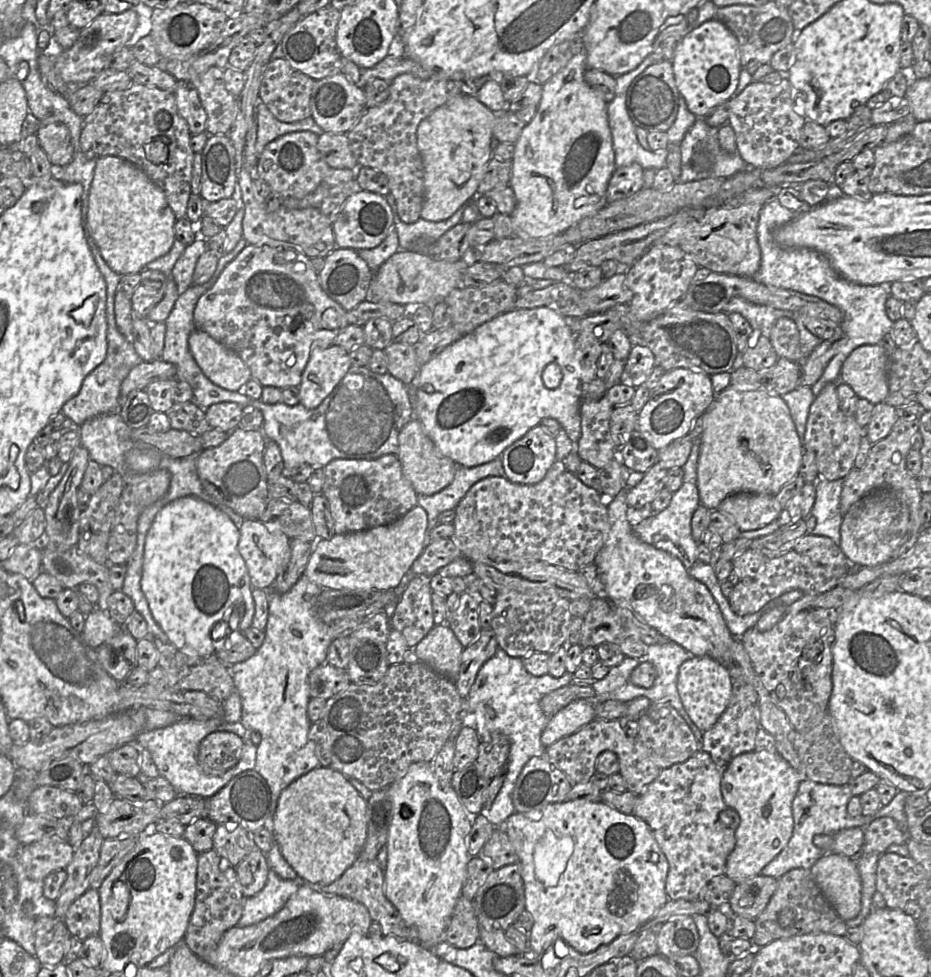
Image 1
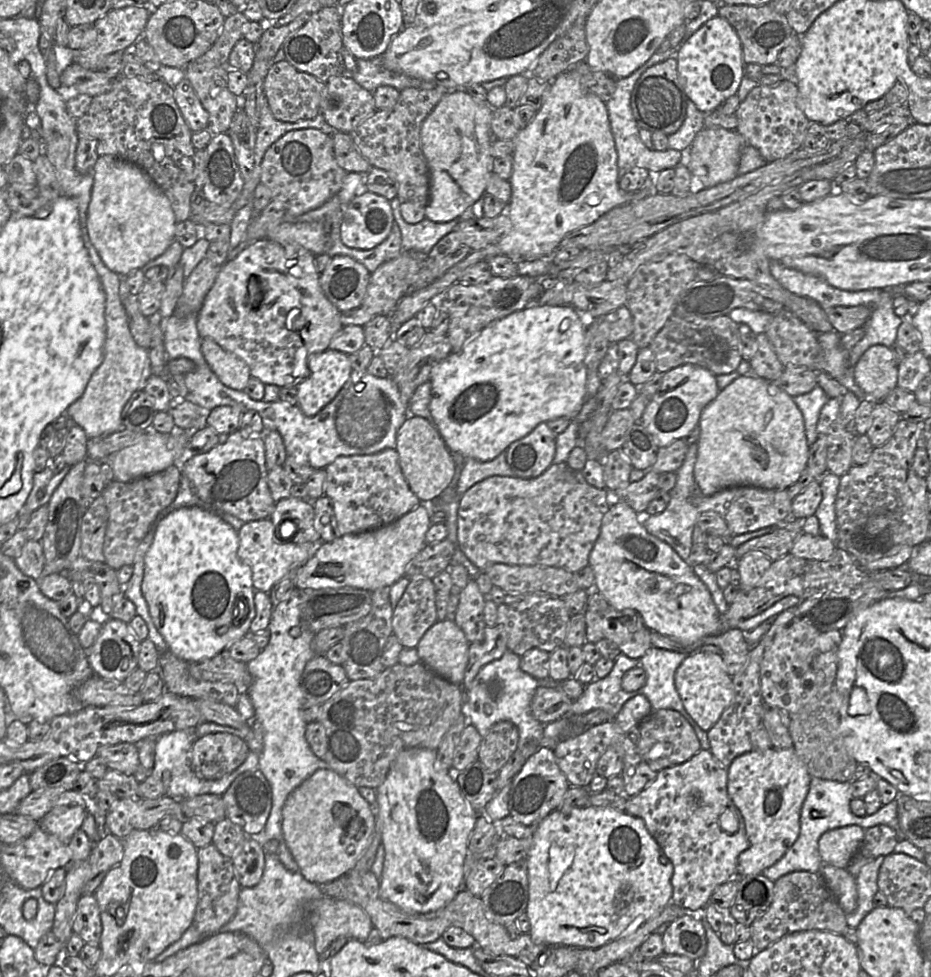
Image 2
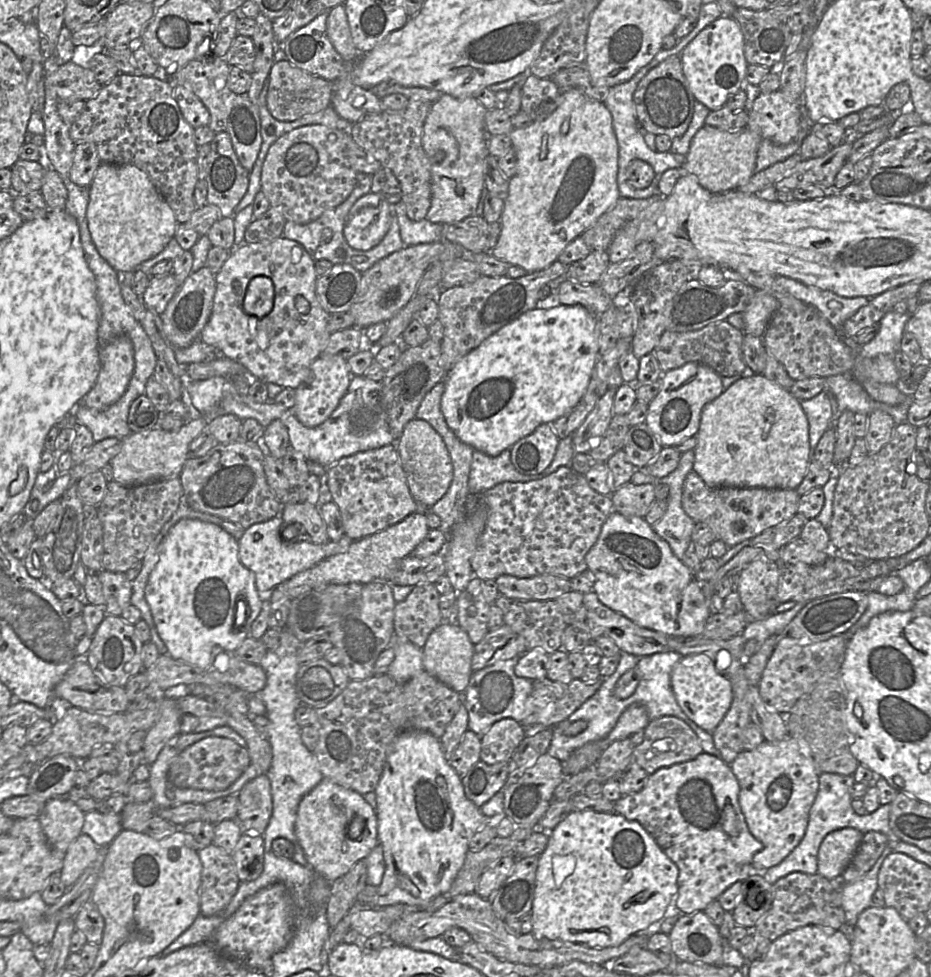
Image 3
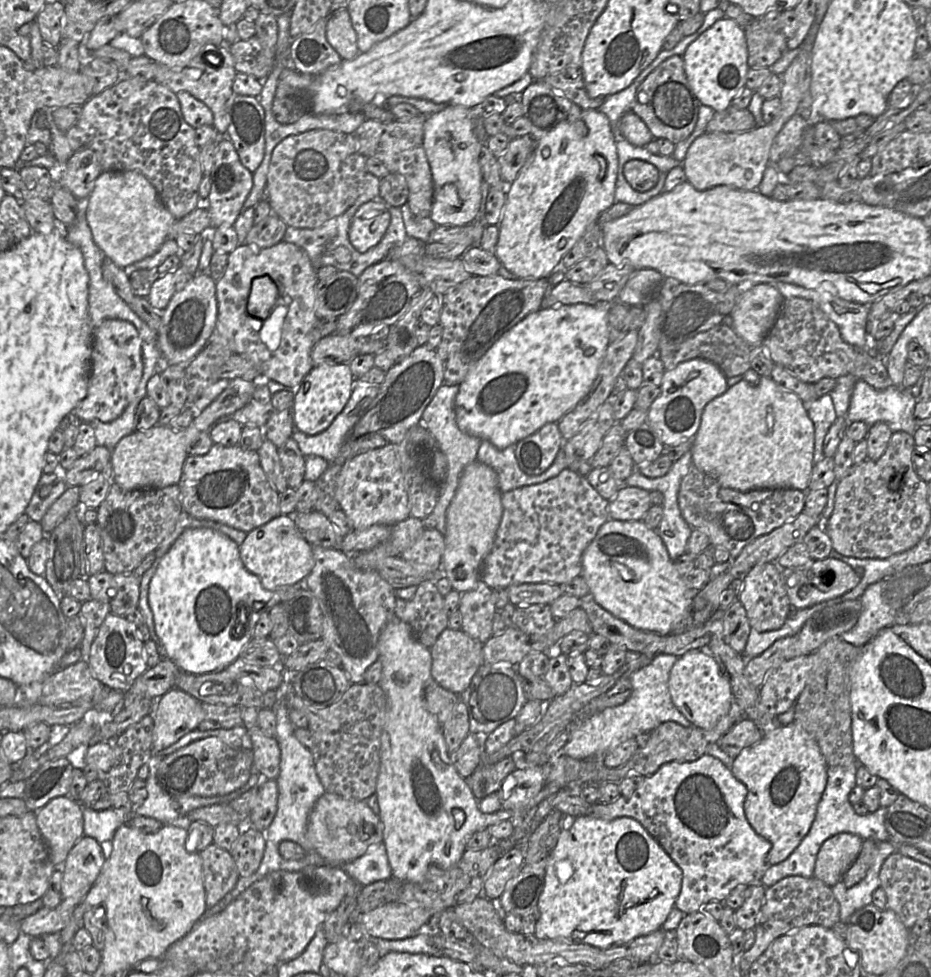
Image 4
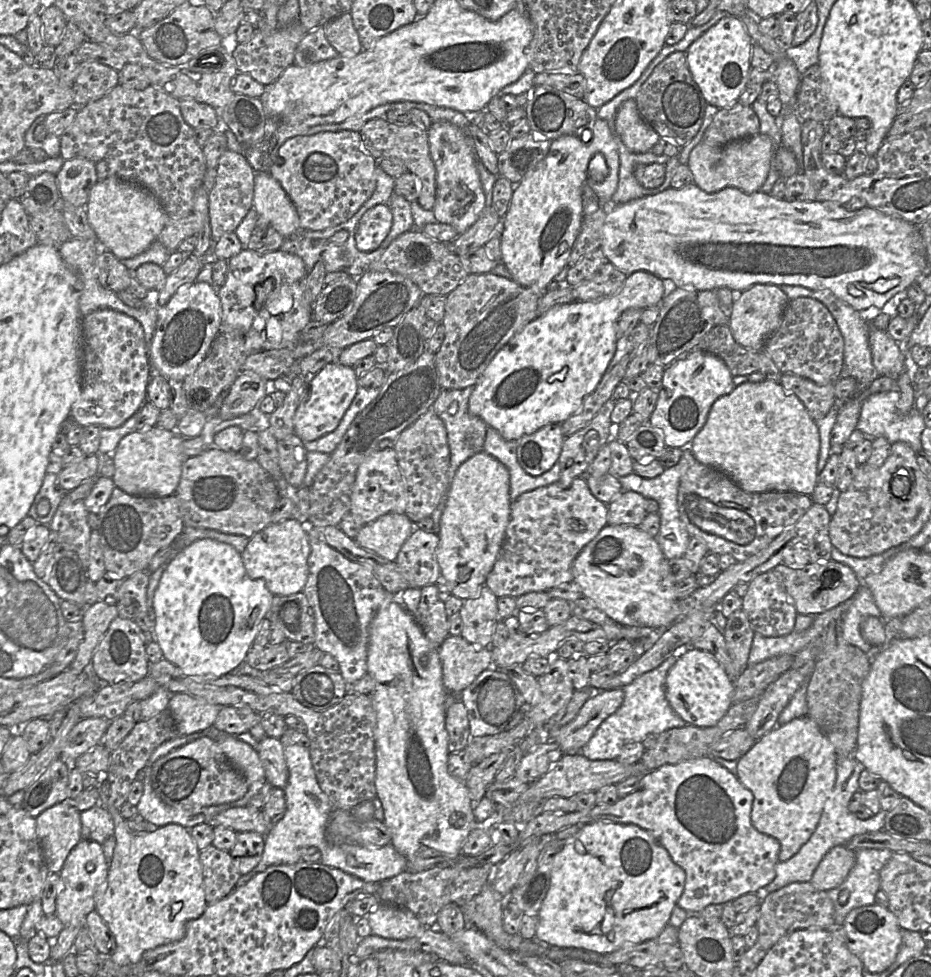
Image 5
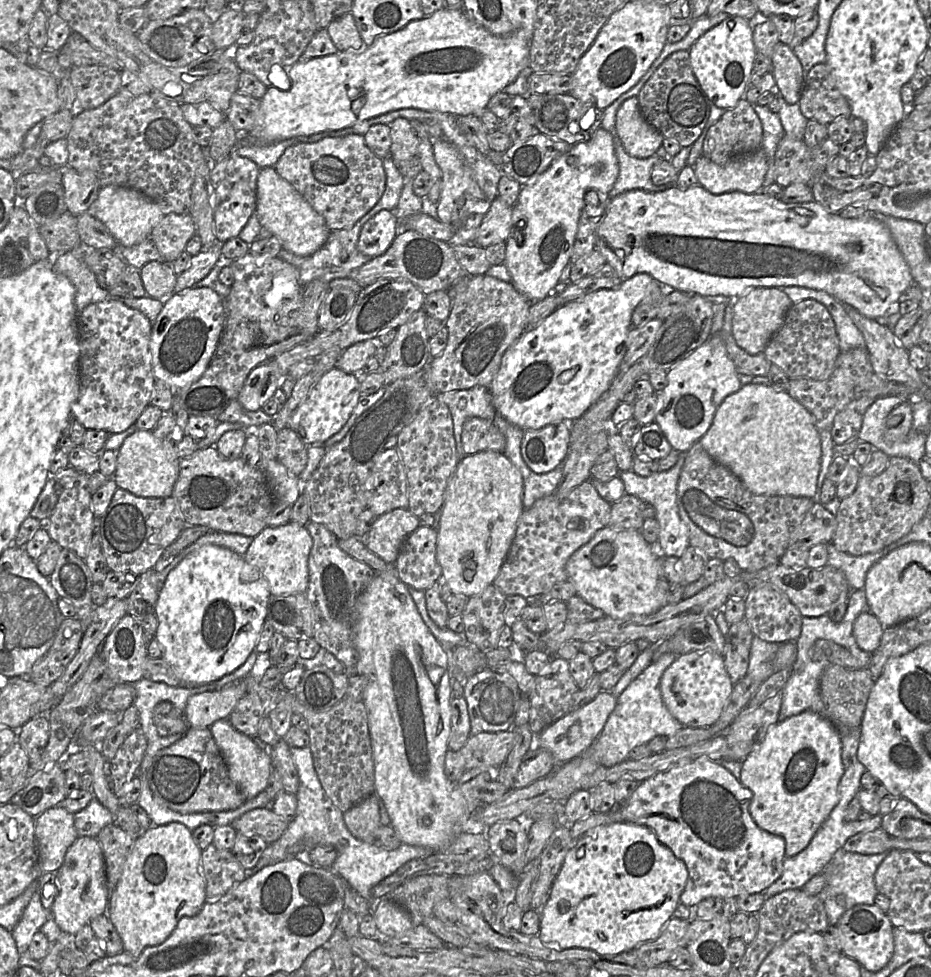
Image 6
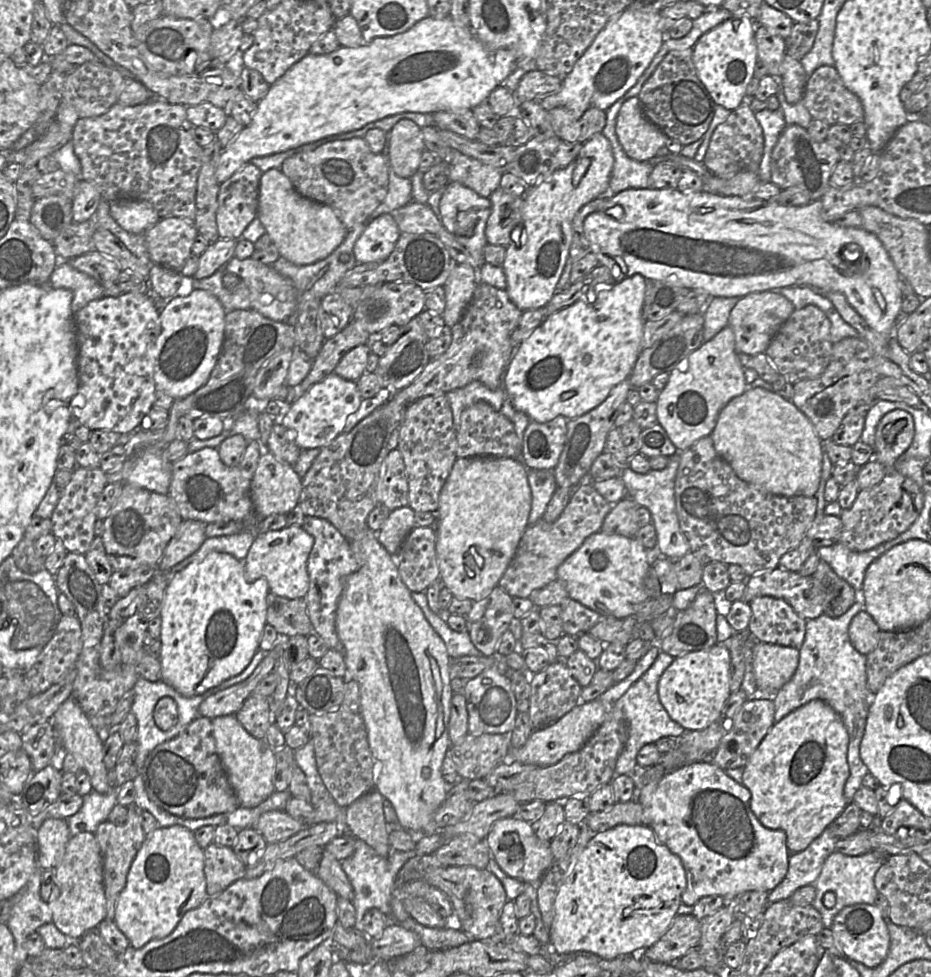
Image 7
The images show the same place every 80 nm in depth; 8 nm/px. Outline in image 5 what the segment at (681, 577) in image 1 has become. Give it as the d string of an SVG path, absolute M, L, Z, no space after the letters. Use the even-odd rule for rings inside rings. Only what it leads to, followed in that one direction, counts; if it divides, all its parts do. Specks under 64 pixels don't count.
M607 524L576 557L573 577L584 596L621 624L665 629L680 618L668 560L656 538L638 526Z

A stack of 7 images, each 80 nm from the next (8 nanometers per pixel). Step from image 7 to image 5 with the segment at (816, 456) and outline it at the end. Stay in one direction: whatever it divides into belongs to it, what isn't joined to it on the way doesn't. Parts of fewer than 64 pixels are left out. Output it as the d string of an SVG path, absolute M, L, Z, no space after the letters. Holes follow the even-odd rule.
M765 379L744 382L712 405L705 424L689 445L694 458L707 466L724 472L748 493L797 492L811 496L817 483L817 463L820 450L819 430L815 420L801 400L786 391L778 382Z

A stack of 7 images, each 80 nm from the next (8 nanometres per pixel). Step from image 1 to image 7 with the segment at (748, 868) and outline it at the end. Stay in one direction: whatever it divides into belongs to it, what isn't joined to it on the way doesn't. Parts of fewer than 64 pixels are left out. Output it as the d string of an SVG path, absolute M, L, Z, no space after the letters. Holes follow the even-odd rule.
M820 699L811 700L775 723L743 768L743 785L751 792L750 807L760 823L783 830L791 853L805 850L847 806L844 786L849 777L849 735L840 716Z

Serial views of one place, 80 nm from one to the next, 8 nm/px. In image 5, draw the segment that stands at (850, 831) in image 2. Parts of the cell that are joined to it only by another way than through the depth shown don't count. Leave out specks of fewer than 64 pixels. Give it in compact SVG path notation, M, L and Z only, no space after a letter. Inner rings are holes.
M845 845L830 849L816 868L811 883L829 891L841 885L856 862L855 851Z

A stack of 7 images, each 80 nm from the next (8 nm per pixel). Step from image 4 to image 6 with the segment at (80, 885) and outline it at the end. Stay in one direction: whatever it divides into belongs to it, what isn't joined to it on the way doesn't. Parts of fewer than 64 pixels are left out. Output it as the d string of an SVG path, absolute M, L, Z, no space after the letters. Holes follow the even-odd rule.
M78 836L68 848L63 864L56 871L58 894L51 908L51 916L63 931L74 936L83 926L100 915L107 915L110 889L102 847L97 838Z

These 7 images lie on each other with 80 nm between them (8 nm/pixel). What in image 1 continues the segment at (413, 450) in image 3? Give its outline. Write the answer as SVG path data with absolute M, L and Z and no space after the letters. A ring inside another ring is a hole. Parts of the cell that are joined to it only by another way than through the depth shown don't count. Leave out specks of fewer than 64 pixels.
M413 417L399 432L398 459L405 478L411 483L417 495L432 495L445 488L453 481L460 466L438 450L416 417Z

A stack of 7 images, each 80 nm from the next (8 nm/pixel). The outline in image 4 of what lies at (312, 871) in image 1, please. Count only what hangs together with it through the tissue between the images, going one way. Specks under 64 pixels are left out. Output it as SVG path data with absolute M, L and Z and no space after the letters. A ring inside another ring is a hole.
M325 792L310 812L307 838L325 865L342 867L383 842L383 824L366 801L349 800Z

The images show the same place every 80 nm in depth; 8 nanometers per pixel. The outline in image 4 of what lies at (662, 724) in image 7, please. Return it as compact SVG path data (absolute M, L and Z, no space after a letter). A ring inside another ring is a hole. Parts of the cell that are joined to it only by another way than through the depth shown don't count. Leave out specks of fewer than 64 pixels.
M672 654L656 655L647 666L631 674L632 693L626 702L606 708L588 718L577 715L568 726L569 740L556 755L567 755L578 760L591 759L604 755L628 739L650 733L667 721L676 722L684 727L695 727L676 708L670 696L668 680L677 659L678 657Z

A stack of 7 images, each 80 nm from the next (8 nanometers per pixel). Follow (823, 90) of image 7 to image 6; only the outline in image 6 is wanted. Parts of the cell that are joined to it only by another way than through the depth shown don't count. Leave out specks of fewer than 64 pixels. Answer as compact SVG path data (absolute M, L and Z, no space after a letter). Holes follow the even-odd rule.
M826 63L814 65L805 75L798 104L808 120L825 125L840 117L852 118L849 102L837 88Z

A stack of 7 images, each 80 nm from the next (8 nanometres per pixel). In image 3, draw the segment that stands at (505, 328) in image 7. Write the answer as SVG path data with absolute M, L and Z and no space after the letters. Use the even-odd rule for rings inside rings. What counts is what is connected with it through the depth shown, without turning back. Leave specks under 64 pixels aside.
M559 260L546 268L519 278L481 276L476 281L438 293L438 319L444 333L441 344L442 366L450 371L463 357L477 348L485 339L528 310L536 309L539 291L549 281L566 274L568 265Z

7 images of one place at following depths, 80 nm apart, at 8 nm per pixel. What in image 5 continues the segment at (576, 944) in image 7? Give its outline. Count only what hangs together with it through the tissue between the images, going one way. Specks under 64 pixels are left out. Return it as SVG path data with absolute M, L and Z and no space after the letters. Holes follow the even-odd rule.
M612 821L586 823L554 858L549 890L538 912L536 939L551 947L578 948L600 954L654 939L669 924L685 881L685 871L645 829Z

